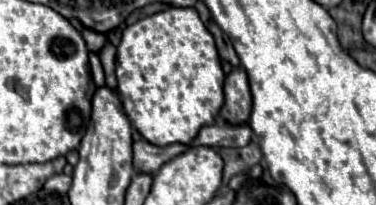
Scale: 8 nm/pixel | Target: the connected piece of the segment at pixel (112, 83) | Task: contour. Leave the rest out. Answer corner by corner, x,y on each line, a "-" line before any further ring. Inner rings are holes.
106,41
106,43
104,43
104,47
98,51
98,55
100,55
102,67
104,67
104,73
106,73
106,85
116,89
116,75
114,75
114,59
116,59
116,47
114,47
110,41

